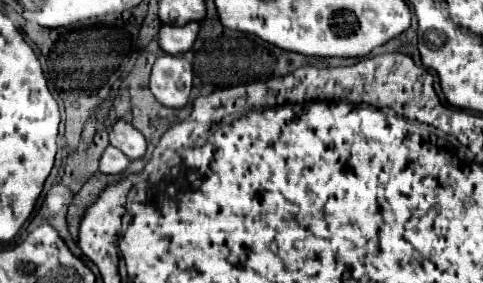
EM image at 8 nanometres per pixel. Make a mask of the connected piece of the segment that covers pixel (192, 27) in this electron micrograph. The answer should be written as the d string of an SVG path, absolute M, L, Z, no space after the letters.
M188 22L184 26L160 24L156 42L166 54L184 54L190 50L198 34L198 22Z

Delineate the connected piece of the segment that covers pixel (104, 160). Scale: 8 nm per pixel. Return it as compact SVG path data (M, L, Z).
M108 146L100 156L100 172L104 172L104 174L124 172L126 166L128 166L128 158L114 146Z

